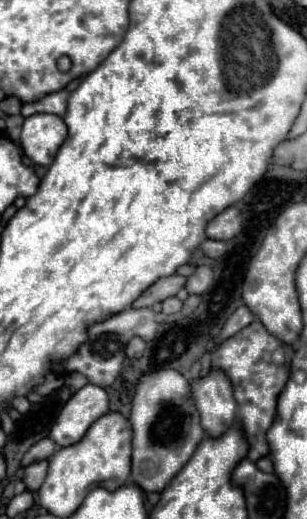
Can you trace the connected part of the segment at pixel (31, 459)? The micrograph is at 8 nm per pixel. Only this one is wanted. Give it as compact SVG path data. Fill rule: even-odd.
M42 439L42 441L38 441L36 445L32 445L32 447L28 449L28 453L26 453L24 459L22 459L22 467L28 467L30 463L36 463L36 461L44 461L44 459L48 459L54 451L56 451L56 443L54 443L52 439Z

